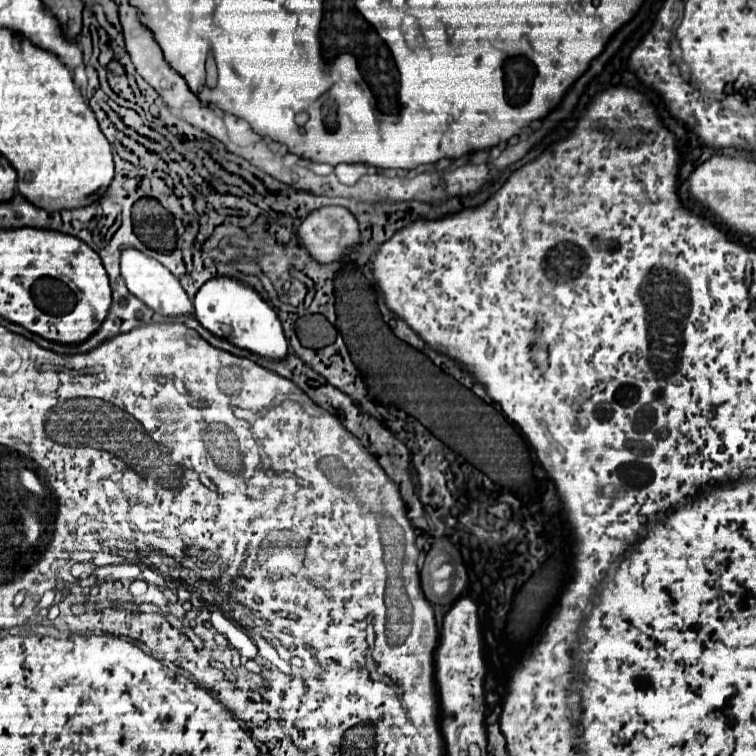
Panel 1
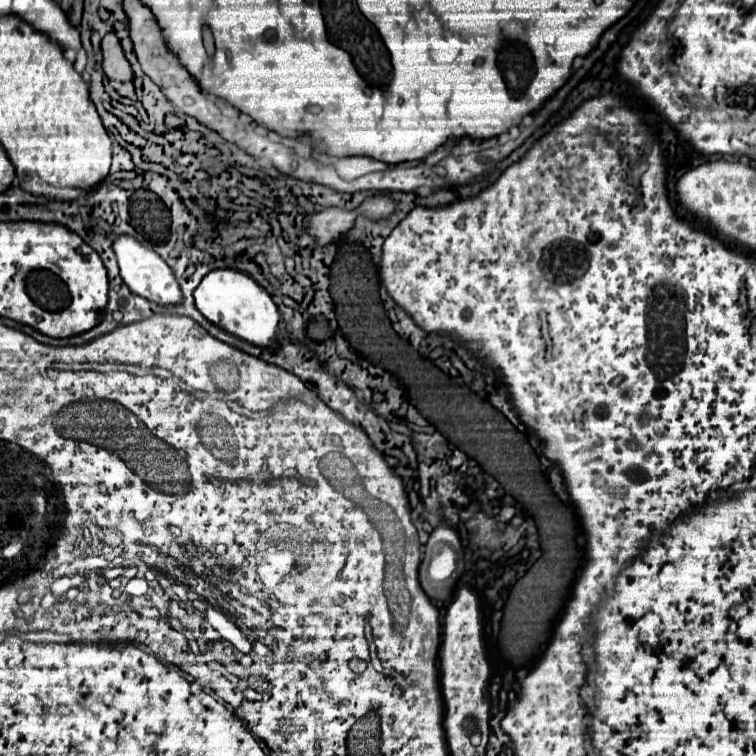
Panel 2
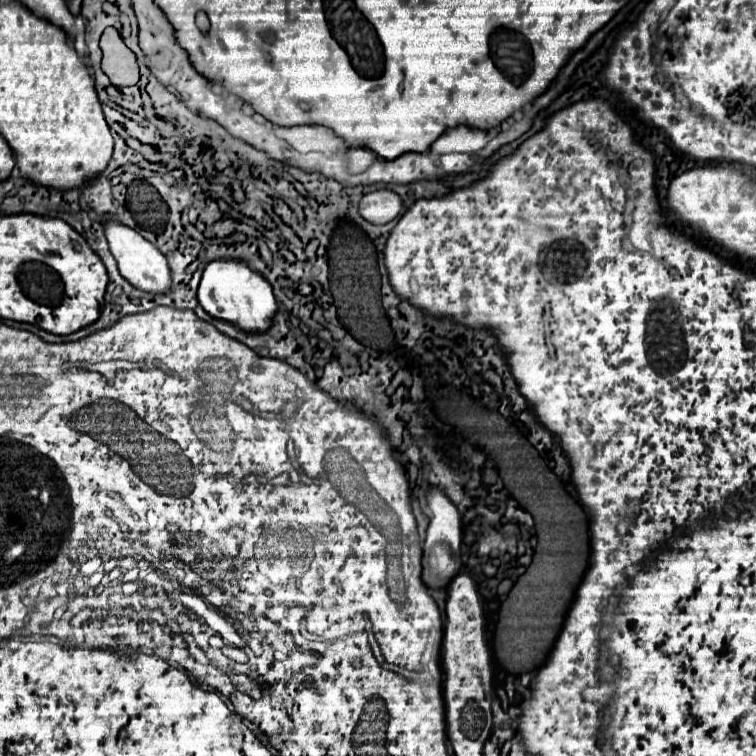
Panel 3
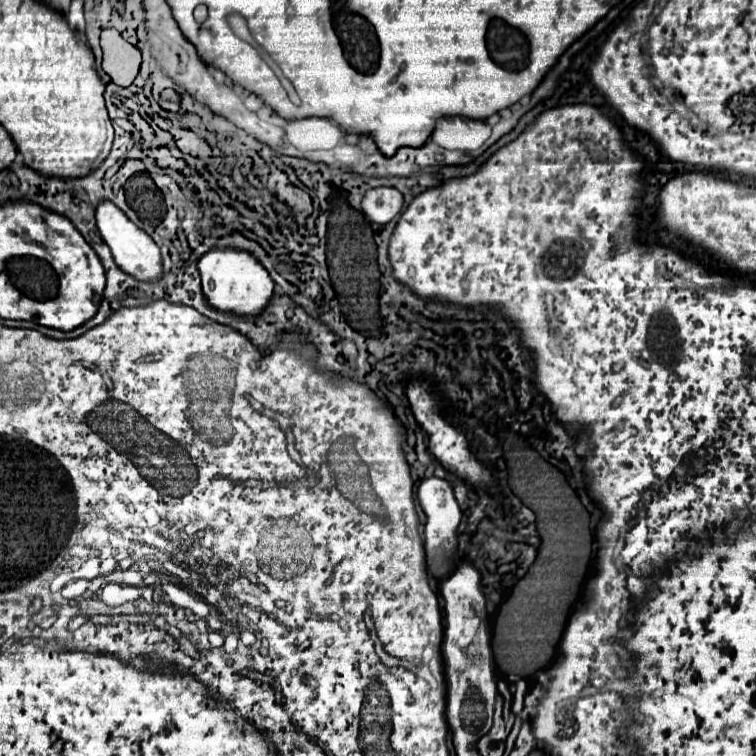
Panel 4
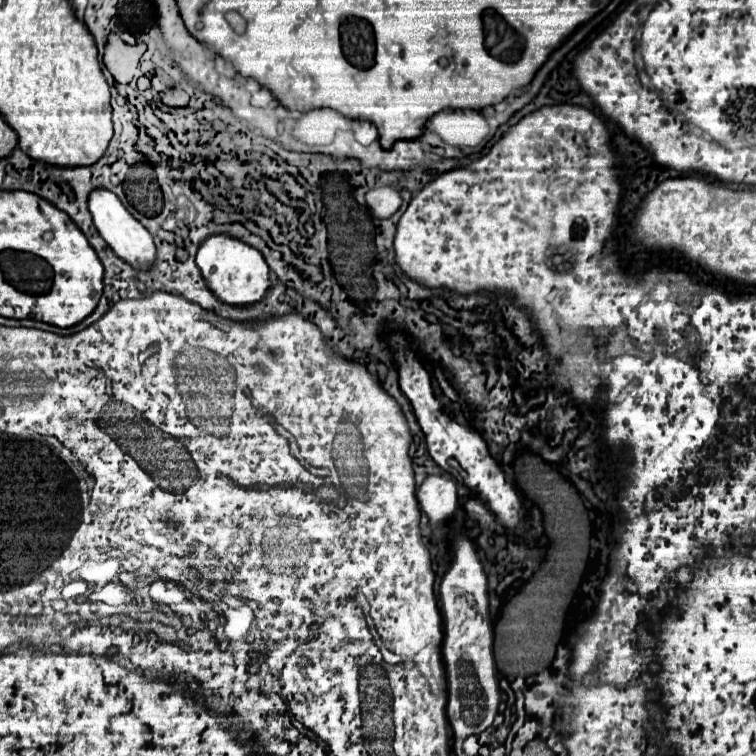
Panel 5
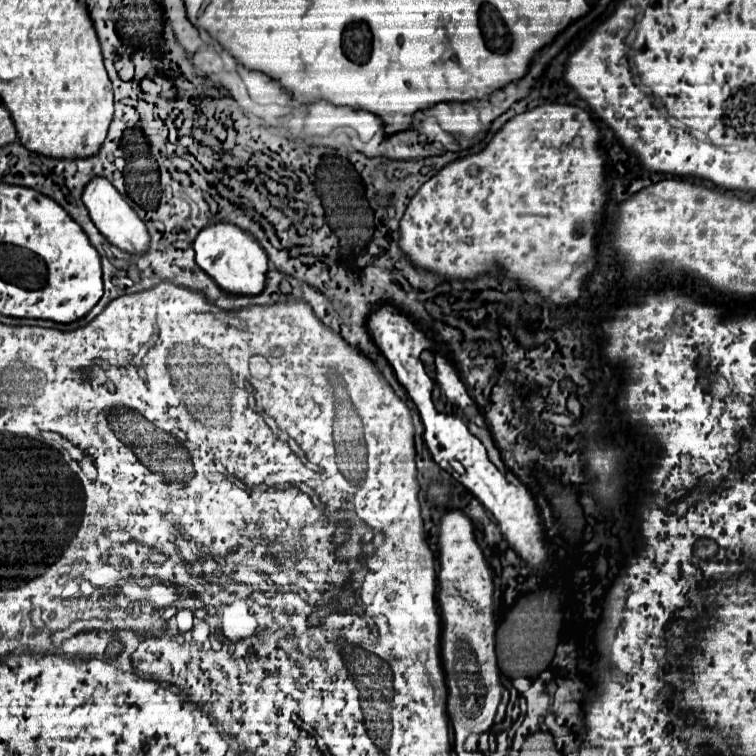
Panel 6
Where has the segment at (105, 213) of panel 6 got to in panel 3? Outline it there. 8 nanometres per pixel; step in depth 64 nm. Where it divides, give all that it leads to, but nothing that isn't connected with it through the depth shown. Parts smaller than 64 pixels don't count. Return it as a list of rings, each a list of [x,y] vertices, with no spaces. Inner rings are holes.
[[[106,216],[102,222],[102,228],[104,228],[106,240],[110,244],[110,252],[118,262],[118,270],[126,280],[130,280],[130,284],[134,284],[136,288],[142,288],[146,292],[154,292],[154,294],[170,290],[170,270],[168,270],[166,258],[152,242],[148,242],[134,228],[124,226],[116,216]]]

